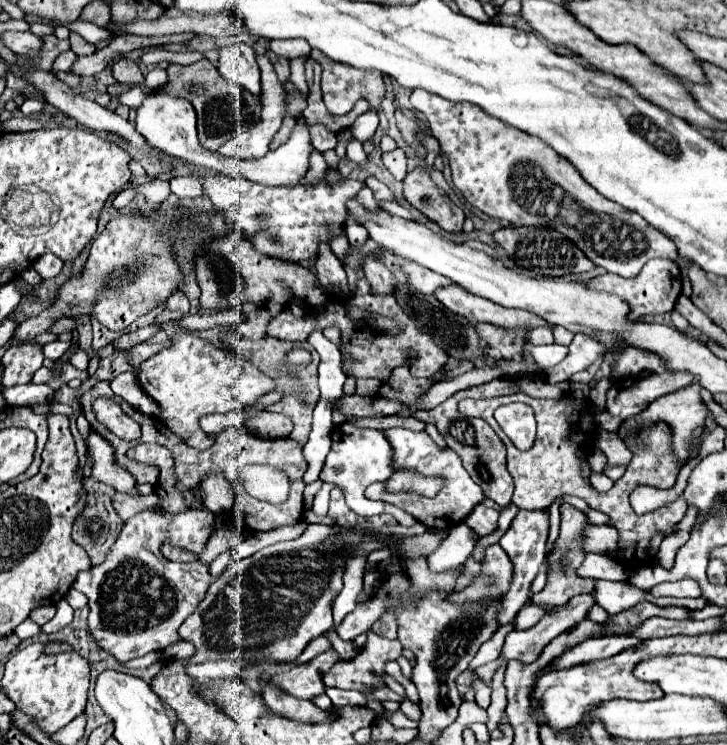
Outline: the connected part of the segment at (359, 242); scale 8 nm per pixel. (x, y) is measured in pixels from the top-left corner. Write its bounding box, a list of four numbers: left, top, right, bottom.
[345,216,369,246]

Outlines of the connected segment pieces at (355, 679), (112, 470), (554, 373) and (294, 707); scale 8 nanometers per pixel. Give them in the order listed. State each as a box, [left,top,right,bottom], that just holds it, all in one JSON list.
[[325,632,403,690],[85,430,141,496],[547,334,619,382],[263,684,337,724]]

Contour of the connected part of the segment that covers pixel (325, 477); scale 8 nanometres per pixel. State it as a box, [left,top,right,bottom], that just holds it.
[321,424,416,526]

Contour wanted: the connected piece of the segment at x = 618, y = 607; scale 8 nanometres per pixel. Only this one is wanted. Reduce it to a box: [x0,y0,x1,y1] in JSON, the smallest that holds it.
[595,580,649,614]

